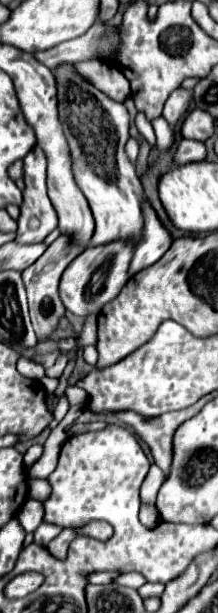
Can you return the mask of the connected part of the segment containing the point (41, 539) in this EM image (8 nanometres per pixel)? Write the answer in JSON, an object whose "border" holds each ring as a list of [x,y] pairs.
{"border":[[[43,521],[36,531],[34,531],[34,543],[46,547],[46,545],[48,545],[60,531],[62,531],[60,525],[52,525],[52,523]]]}

